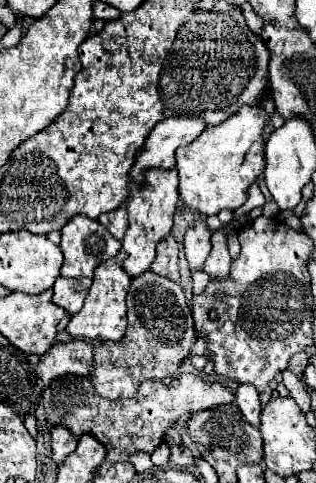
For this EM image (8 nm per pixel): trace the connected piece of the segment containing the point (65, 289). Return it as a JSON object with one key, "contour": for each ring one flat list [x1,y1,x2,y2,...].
{"contour":[[60,276,54,282,54,298,52,300,58,306,62,306,64,310,68,310,70,314,76,314,84,304,90,284,92,284,90,278,62,278]]}

